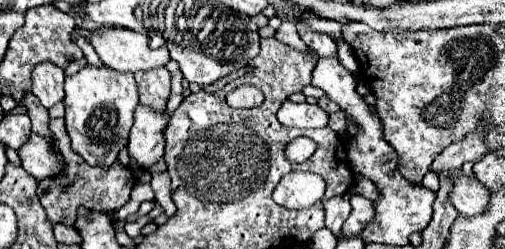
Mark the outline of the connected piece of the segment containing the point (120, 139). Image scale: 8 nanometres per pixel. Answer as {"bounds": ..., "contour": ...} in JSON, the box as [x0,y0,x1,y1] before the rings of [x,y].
{"bounds":[64,66,138,168],"contour":[[[84,66],[78,74],[68,76],[64,84],[66,130],[72,140],[72,150],[90,166],[110,168],[118,152],[126,146],[130,128],[134,124],[134,110],[138,106],[138,92],[132,74],[116,72],[106,66]]]}

